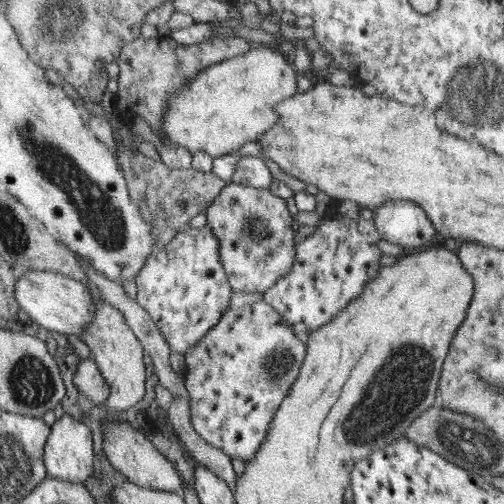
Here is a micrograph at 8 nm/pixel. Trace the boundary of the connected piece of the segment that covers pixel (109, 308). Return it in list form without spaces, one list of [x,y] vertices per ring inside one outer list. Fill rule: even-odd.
[[[104,298],[97,300],[97,318],[89,323],[82,332],[82,340],[95,355],[102,376],[112,388],[112,396],[108,399],[107,407],[111,411],[131,411],[133,406],[144,400],[147,390],[147,376],[145,365],[148,364],[144,345],[139,341],[136,333],[129,327],[125,313]]]

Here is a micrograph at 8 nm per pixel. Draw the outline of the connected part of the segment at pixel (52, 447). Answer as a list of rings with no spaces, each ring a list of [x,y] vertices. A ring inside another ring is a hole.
[[[69,414],[55,420],[52,424],[52,434],[46,446],[46,469],[49,477],[59,480],[84,483],[96,471],[96,453],[94,452],[94,436],[91,430],[83,423]]]

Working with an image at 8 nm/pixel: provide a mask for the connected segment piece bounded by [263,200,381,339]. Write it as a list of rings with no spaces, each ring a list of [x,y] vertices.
[[[355,201],[332,203],[315,232],[297,245],[293,270],[263,294],[263,300],[284,316],[298,336],[308,339],[311,332],[337,318],[377,275],[379,250],[375,242],[381,234],[376,230],[375,218],[369,207]]]

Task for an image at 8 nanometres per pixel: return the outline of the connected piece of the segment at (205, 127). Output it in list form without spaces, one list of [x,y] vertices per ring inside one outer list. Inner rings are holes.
[[[264,44],[253,45],[248,53],[221,61],[195,76],[191,86],[185,86],[171,103],[168,116],[163,118],[164,134],[168,142],[184,146],[192,155],[199,151],[209,152],[213,158],[231,154],[248,142],[260,140],[260,136],[276,126],[279,120],[277,105],[297,94],[297,80],[297,71],[287,62],[285,54],[266,48]]]

